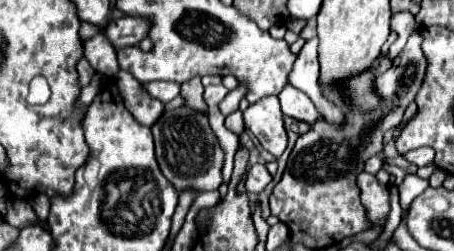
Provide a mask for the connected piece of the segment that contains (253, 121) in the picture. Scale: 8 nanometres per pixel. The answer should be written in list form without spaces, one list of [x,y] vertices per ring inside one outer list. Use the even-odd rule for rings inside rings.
[[[264,97],[244,111],[244,125],[256,135],[260,145],[276,159],[286,149],[286,129],[278,97]]]

